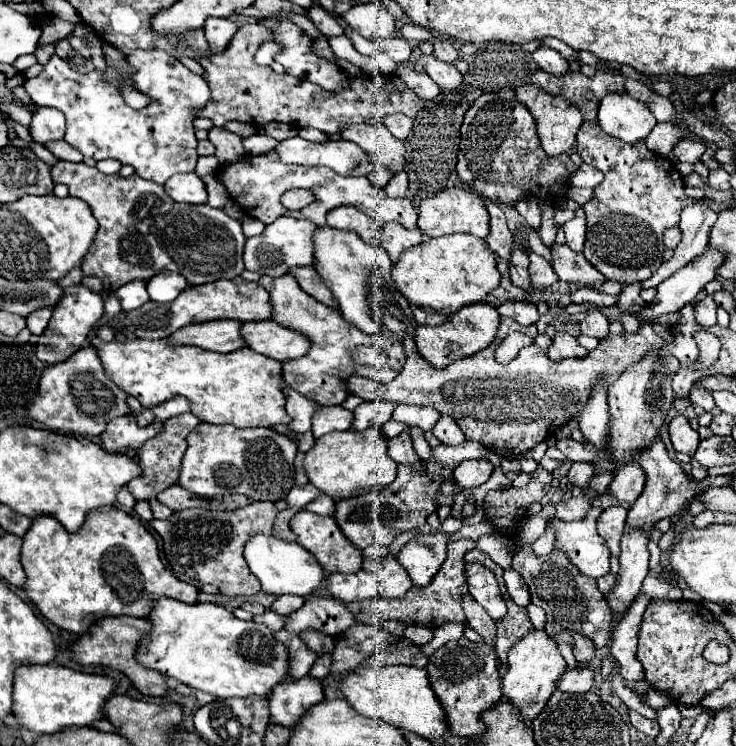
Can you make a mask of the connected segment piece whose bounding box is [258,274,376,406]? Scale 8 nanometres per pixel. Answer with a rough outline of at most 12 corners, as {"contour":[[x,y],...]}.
{"contour":[[290,274],[260,276],[270,318],[310,354],[282,362],[286,384],[326,406],[348,398],[350,350],[374,344]]}

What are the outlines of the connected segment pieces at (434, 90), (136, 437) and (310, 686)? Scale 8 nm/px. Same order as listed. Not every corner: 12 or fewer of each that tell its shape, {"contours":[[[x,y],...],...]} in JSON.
{"contours":[[[398,66],[396,74],[424,100],[442,90],[414,66]],[[128,414],[100,438],[108,452],[138,450],[162,424],[140,428]],[[312,676],[278,684],[272,722],[292,728],[324,700]]]}

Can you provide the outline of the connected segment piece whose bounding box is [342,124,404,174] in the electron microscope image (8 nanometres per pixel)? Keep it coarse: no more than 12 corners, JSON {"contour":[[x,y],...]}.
{"contour":[[352,124],[342,138],[358,144],[372,164],[404,170],[404,144],[386,128]]}

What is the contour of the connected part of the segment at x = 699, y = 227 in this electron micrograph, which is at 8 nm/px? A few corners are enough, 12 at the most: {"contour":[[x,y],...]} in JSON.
{"contour":[[682,210],[682,242],[642,288],[656,288],[704,252],[716,212]]}

